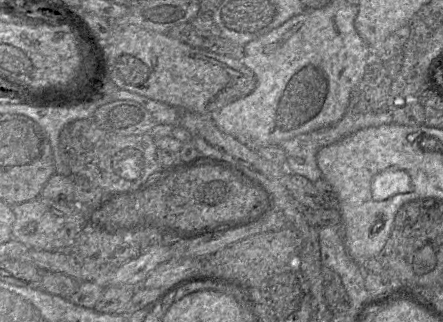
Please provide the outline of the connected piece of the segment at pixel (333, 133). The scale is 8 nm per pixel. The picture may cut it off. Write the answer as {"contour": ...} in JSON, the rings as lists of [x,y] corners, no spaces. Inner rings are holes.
{"contour":[[[347,110],[341,120],[333,125],[297,135],[281,143],[279,146],[286,153],[286,169],[288,172],[303,176],[314,183],[322,178],[316,162],[316,155],[321,148],[336,143],[361,129],[390,123],[393,123],[391,112],[352,113]]]}

